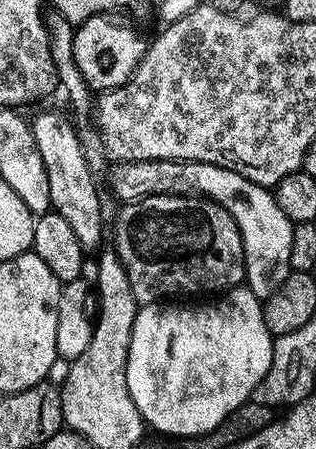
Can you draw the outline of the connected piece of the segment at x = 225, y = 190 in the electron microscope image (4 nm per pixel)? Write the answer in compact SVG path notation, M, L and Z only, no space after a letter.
M126 161L111 170L113 192L124 203L144 201L147 197L197 197L207 199L220 205L234 219L244 240L244 275L247 288L254 296L267 299L274 295L282 283L286 283L289 273L293 272L290 263L290 243L292 242L292 227L294 222L285 215L282 207L278 207L271 188L255 185L250 179L238 175L229 169L218 167L214 163L198 163L197 161Z

